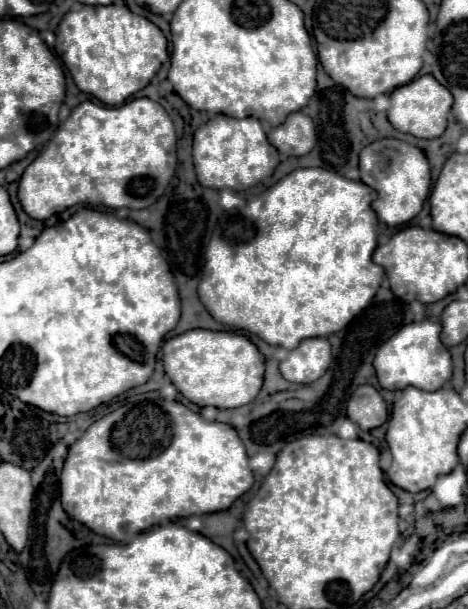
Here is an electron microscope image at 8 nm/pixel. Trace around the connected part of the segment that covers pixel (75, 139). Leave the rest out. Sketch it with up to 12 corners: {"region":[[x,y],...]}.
{"region":[[150,98],[82,102],[24,170],[30,218],[148,208],[176,170]]}

